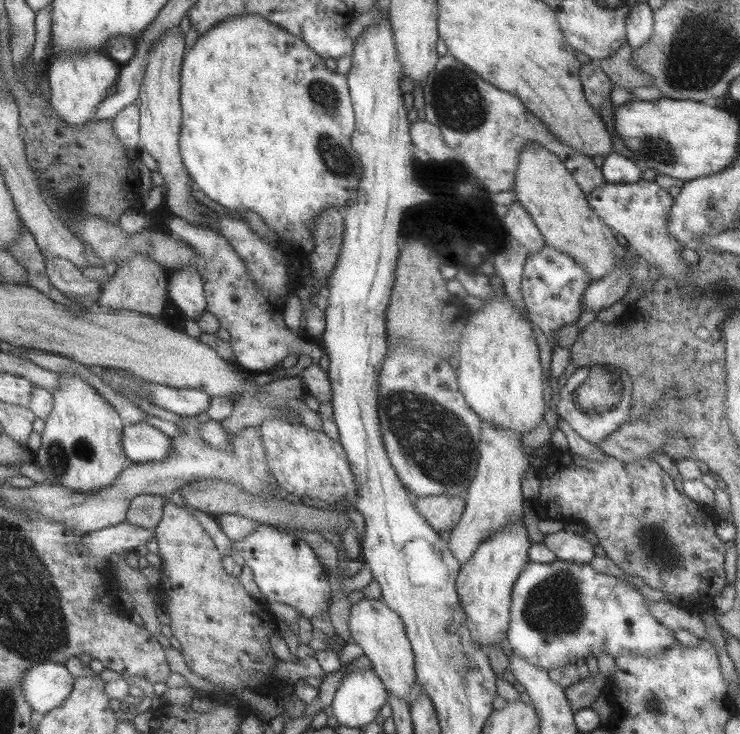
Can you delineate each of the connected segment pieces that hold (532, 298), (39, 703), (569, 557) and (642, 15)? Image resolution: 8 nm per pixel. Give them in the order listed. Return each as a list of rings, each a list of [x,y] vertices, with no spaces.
[[[544,244],[536,255],[528,256],[522,273],[522,297],[528,309],[529,318],[537,324],[548,337],[552,351],[557,348],[556,343],[550,337],[554,331],[566,324],[577,322],[580,314],[584,312],[581,304],[582,296],[586,292],[592,279],[583,270],[583,267],[576,265],[576,261],[550,245]]]
[[[48,661],[26,669],[21,676],[21,688],[30,707],[45,715],[66,700],[74,681],[64,663]]]
[[[562,529],[545,535],[544,544],[558,559],[577,563],[589,563],[594,558],[594,545],[586,537]]]
[[[637,2],[626,17],[628,45],[642,48],[653,35],[653,10],[647,2]]]

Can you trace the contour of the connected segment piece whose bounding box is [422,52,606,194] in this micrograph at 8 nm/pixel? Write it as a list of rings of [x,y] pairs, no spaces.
[[[450,54],[439,56],[435,70],[428,75],[422,92],[425,102],[426,121],[435,124],[442,133],[445,143],[457,156],[459,162],[478,178],[488,192],[513,191],[516,173],[523,146],[535,142],[553,152],[572,173],[581,190],[590,194],[606,183],[601,168],[591,156],[582,154],[569,144],[561,143],[515,94],[504,92],[478,76],[476,71]]]

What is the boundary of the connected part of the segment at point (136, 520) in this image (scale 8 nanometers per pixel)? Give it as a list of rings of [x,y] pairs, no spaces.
[[[140,494],[130,501],[125,521],[142,527],[155,529],[163,515],[167,496]]]

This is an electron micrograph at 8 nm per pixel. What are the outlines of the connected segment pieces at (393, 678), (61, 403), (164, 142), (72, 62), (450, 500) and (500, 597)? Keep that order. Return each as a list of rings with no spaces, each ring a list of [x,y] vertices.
[[[363,598],[351,608],[349,627],[353,636],[352,642],[358,643],[364,655],[372,661],[375,673],[381,678],[388,692],[392,693],[394,698],[407,702],[410,689],[417,680],[417,672],[414,651],[401,616],[382,598]]]
[[[58,373],[60,377],[59,388],[53,393],[54,406],[51,410],[49,419],[45,422],[45,429],[41,434],[42,444],[38,451],[35,453],[35,462],[41,468],[41,472],[44,473],[45,480],[50,485],[62,485],[70,490],[75,490],[76,492],[92,492],[94,490],[102,490],[110,486],[117,478],[121,475],[121,472],[130,464],[132,460],[129,459],[124,452],[122,444],[122,429],[124,420],[118,414],[118,411],[103,397],[101,397],[93,387],[88,385],[80,379],[79,377],[74,377],[72,374],[68,373]]]
[[[171,28],[165,32],[148,51],[147,67],[141,82],[138,105],[141,112],[139,135],[140,145],[157,162],[158,172],[161,174],[164,188],[165,206],[184,221],[192,222],[192,225],[206,226],[218,233],[218,221],[216,210],[199,202],[192,194],[191,176],[184,166],[180,154],[180,131],[183,121],[181,107],[181,68],[184,60],[184,37],[177,28]]]
[[[75,52],[71,56],[50,62],[46,69],[51,88],[49,104],[55,110],[57,118],[74,130],[82,130],[85,124],[93,122],[100,103],[110,94],[110,88],[116,86],[120,67],[118,62],[104,52]]]
[[[460,495],[412,496],[416,508],[422,513],[428,524],[439,533],[452,530],[461,519],[466,506],[466,500]]]
[[[523,520],[513,522],[480,543],[472,558],[462,565],[456,579],[456,590],[463,611],[468,618],[467,625],[473,638],[488,653],[488,646],[500,644],[507,636],[510,626],[510,609],[515,580],[527,565],[530,539]]]

